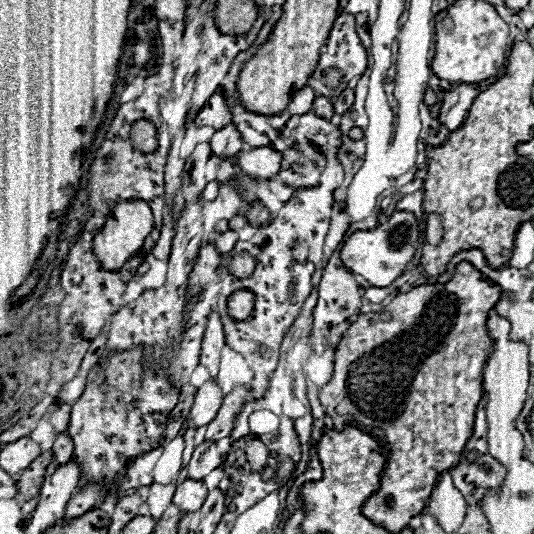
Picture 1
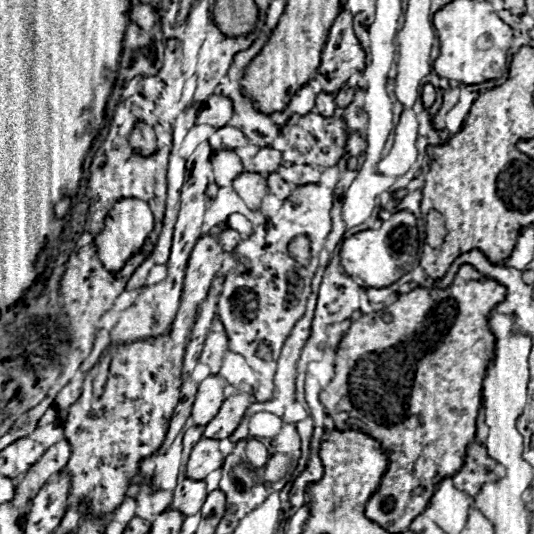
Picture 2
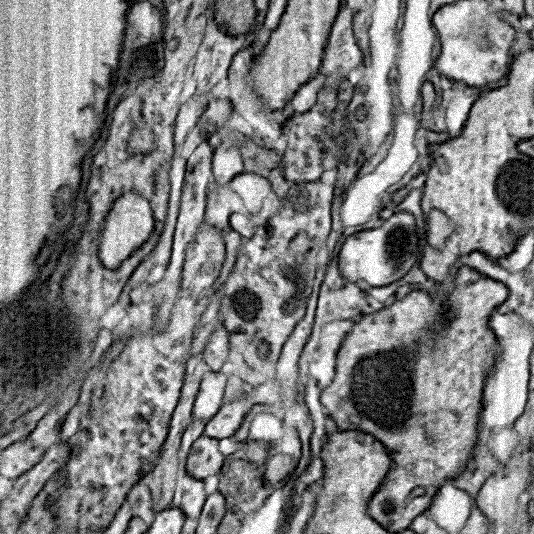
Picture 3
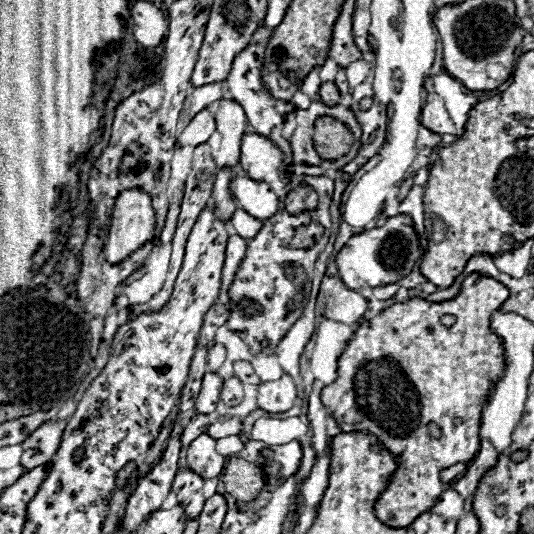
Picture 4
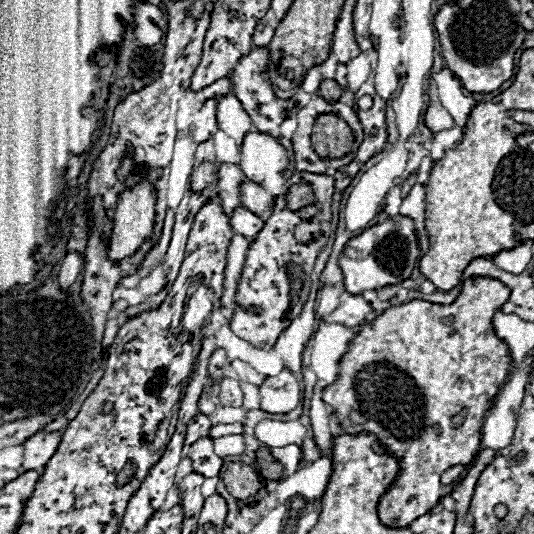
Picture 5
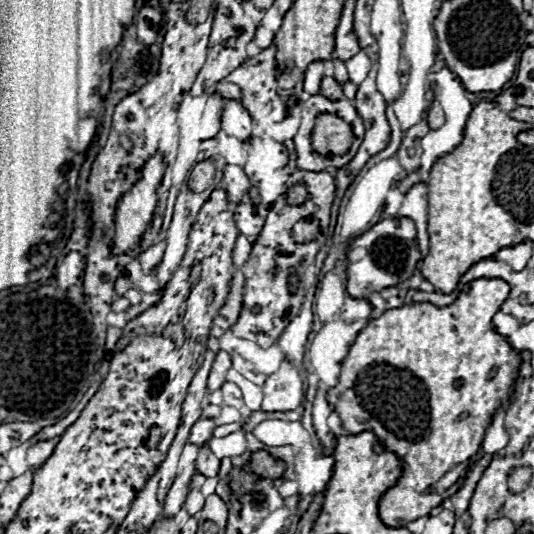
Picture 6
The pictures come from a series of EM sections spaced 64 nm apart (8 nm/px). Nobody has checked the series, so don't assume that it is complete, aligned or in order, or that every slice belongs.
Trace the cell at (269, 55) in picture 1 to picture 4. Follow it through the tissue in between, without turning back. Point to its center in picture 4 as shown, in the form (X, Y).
(307, 30)

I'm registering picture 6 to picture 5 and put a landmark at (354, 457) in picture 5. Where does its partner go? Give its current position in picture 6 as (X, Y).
(354, 457)

